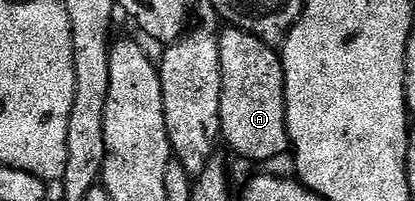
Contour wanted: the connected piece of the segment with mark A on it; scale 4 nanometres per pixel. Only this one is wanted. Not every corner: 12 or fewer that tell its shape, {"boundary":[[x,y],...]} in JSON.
{"boundary":[[262,37],[219,38],[218,128],[243,157],[288,152],[285,75]]}

